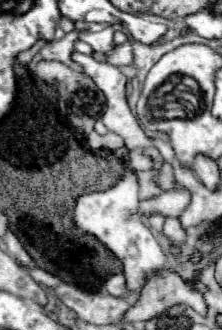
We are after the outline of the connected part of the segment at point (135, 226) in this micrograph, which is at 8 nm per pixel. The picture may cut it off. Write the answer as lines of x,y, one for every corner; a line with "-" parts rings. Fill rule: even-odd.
128,168
124,178
114,188
106,192
96,192
96,194
84,194
76,200
76,206
74,206
76,226
86,234
96,236
124,264
128,290
140,290
148,272
166,268
166,256
160,244
156,242
152,230
140,218
132,218
132,214
136,214
138,202
140,200
138,200
136,174
132,168

